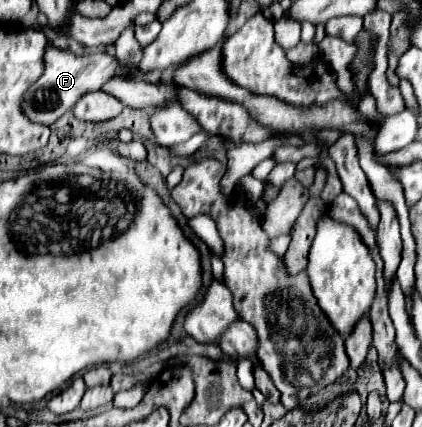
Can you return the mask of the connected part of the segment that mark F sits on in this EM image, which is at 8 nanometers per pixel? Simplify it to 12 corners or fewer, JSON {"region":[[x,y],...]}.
{"region":[[50,45],[22,111],[50,127],[98,91],[118,59]]}

